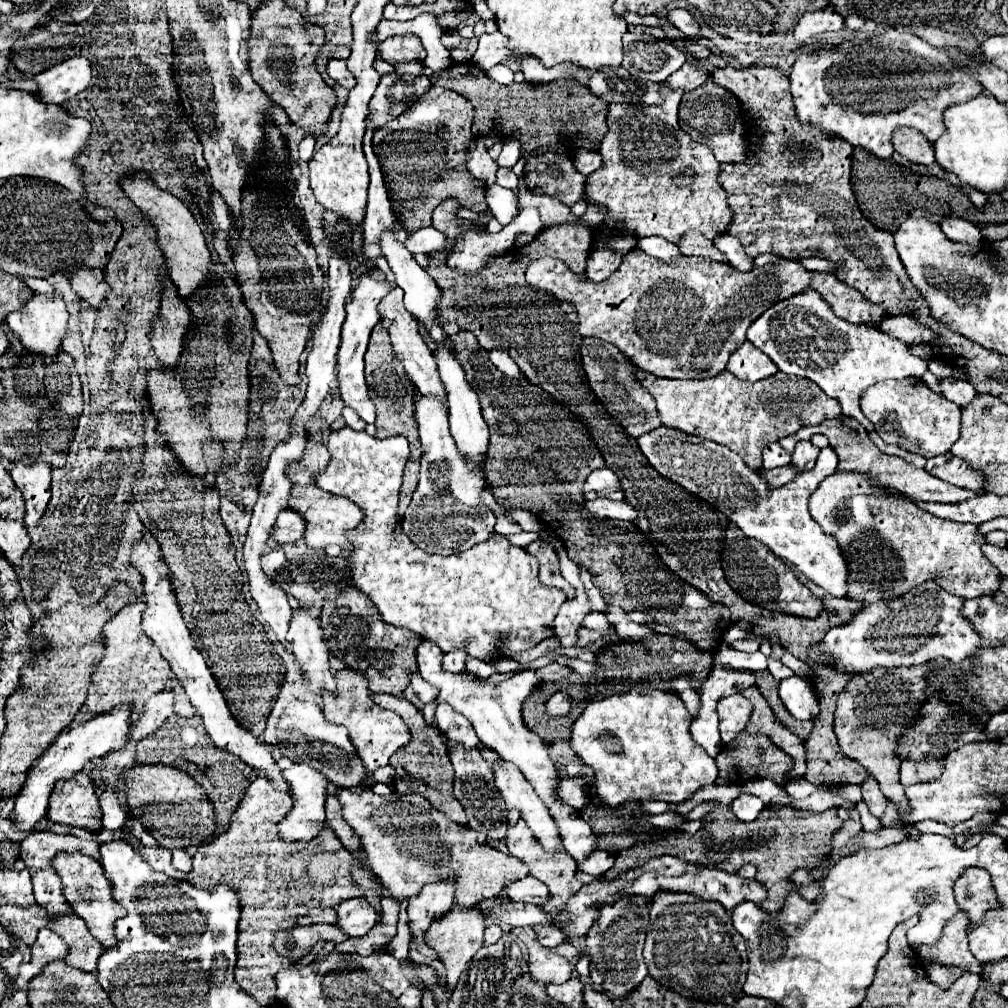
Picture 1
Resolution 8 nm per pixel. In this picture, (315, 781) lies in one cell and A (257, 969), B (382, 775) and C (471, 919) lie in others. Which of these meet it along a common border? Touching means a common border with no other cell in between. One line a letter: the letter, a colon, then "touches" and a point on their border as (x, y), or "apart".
A: touches (285, 816)
B: apart
C: apart

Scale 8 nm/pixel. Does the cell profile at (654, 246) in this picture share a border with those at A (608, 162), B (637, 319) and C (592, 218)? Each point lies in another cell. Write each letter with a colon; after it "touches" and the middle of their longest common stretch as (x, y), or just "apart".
A: touches (659, 236)
B: touches (655, 256)
C: apart

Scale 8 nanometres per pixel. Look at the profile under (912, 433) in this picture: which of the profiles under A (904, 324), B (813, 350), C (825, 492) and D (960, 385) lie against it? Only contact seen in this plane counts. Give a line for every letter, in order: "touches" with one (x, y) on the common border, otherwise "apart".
A: apart
B: touches (874, 384)
C: apart
D: touches (950, 400)

